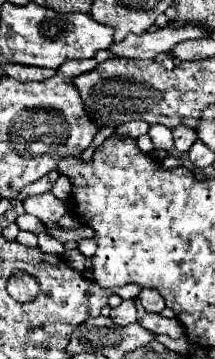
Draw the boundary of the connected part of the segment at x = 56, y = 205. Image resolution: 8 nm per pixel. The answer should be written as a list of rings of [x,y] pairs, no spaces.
[[[51,192],[23,200],[23,208],[27,214],[33,214],[39,220],[43,220],[47,228],[59,228],[59,220],[65,214],[65,204],[59,198],[55,198]]]

